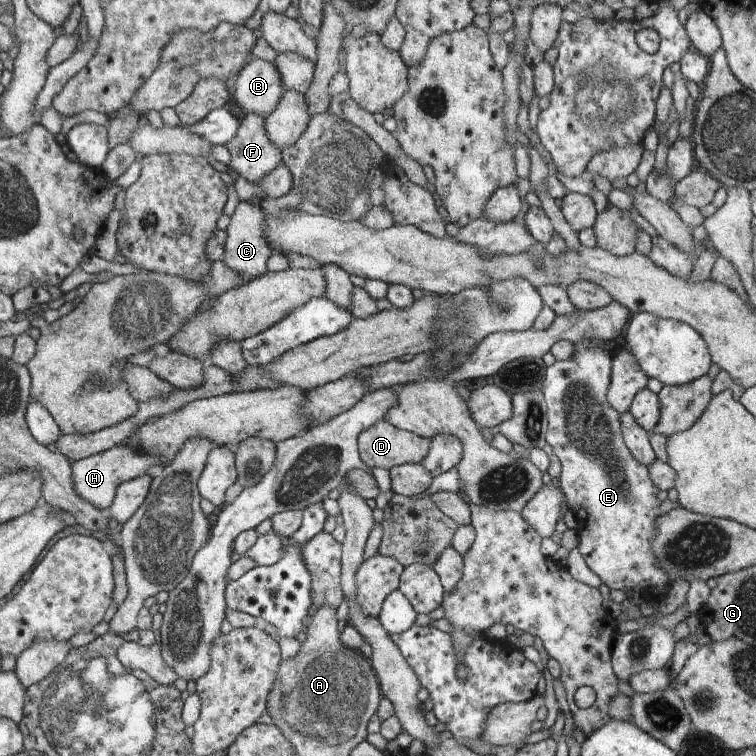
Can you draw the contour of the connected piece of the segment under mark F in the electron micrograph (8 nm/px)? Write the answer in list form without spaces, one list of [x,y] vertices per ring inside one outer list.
[[[246,112],[236,134],[225,144],[232,158],[231,173],[252,184],[258,184],[264,176],[282,167],[284,161],[282,151],[274,146],[266,132],[265,120],[262,114]]]

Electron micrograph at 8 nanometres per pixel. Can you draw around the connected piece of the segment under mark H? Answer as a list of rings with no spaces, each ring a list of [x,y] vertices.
[[[122,443],[110,448],[110,450],[75,461],[73,472],[74,490],[86,502],[107,511],[113,503],[113,499],[116,498],[116,489],[121,486],[122,482],[147,474],[147,470],[156,465],[160,465],[160,458],[156,458],[152,454],[146,456],[144,452],[132,450],[125,443]]]

